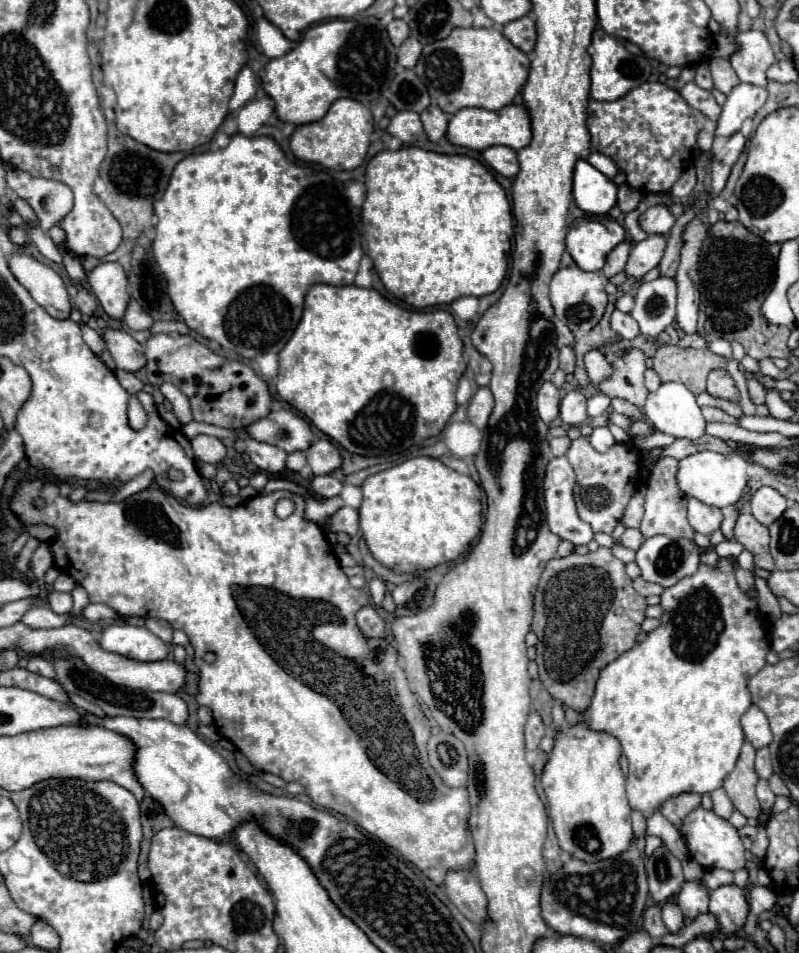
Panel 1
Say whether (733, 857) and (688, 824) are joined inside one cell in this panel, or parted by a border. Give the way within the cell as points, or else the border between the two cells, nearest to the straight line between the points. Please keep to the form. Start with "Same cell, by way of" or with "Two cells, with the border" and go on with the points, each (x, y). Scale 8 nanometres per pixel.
Same cell, by way of (719, 850)

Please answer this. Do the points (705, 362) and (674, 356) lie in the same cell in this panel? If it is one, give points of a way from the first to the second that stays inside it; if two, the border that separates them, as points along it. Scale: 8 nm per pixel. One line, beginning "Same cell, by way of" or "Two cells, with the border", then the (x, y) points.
Same cell, by way of (689, 365)

